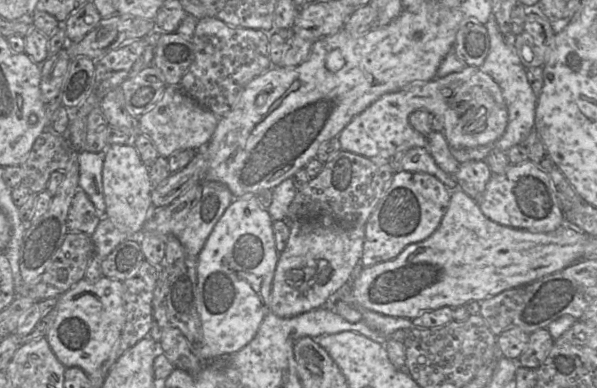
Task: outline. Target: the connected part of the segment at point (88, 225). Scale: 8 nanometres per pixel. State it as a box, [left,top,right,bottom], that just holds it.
[67,189,101,236]

